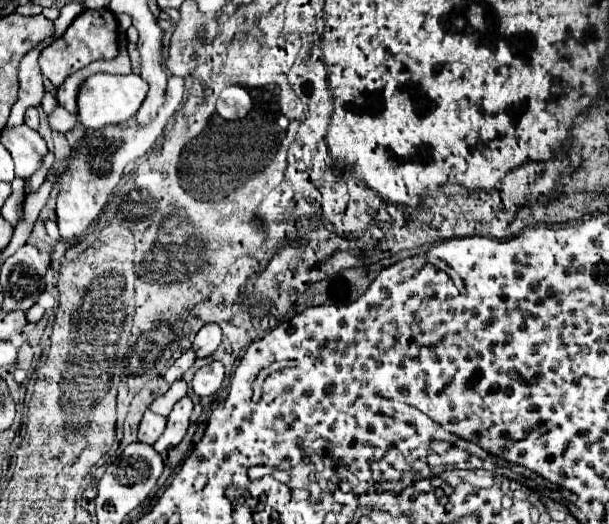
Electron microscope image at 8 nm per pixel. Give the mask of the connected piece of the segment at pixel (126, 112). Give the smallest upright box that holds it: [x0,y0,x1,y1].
[76,73,148,129]

